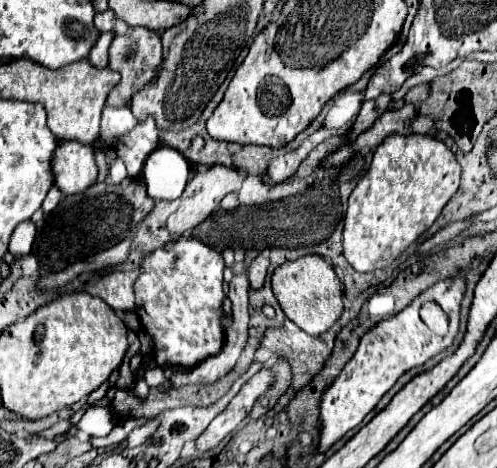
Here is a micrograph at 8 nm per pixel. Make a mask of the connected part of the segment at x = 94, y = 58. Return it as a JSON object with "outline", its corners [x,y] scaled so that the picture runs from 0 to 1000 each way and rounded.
{"outline":[[[209,68],[201,77],[201,85],[189,94],[185,111],[181,111],[181,132],[193,141],[193,145],[213,145],[217,141],[217,98],[225,90],[229,73],[225,68]]]}

